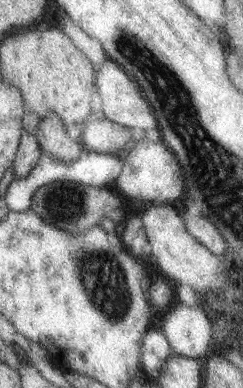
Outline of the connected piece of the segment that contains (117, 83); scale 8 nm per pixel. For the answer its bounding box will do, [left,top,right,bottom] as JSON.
[96,60,158,130]

